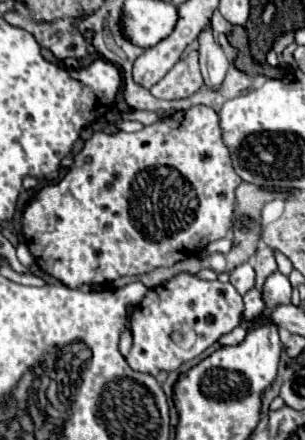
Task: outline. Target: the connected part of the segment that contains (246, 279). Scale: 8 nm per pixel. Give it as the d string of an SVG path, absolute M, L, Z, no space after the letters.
M242 263L238 265L232 273L230 273L230 283L236 287L236 291L240 295L244 295L246 291L250 291L254 287L254 269L250 267L250 263Z

